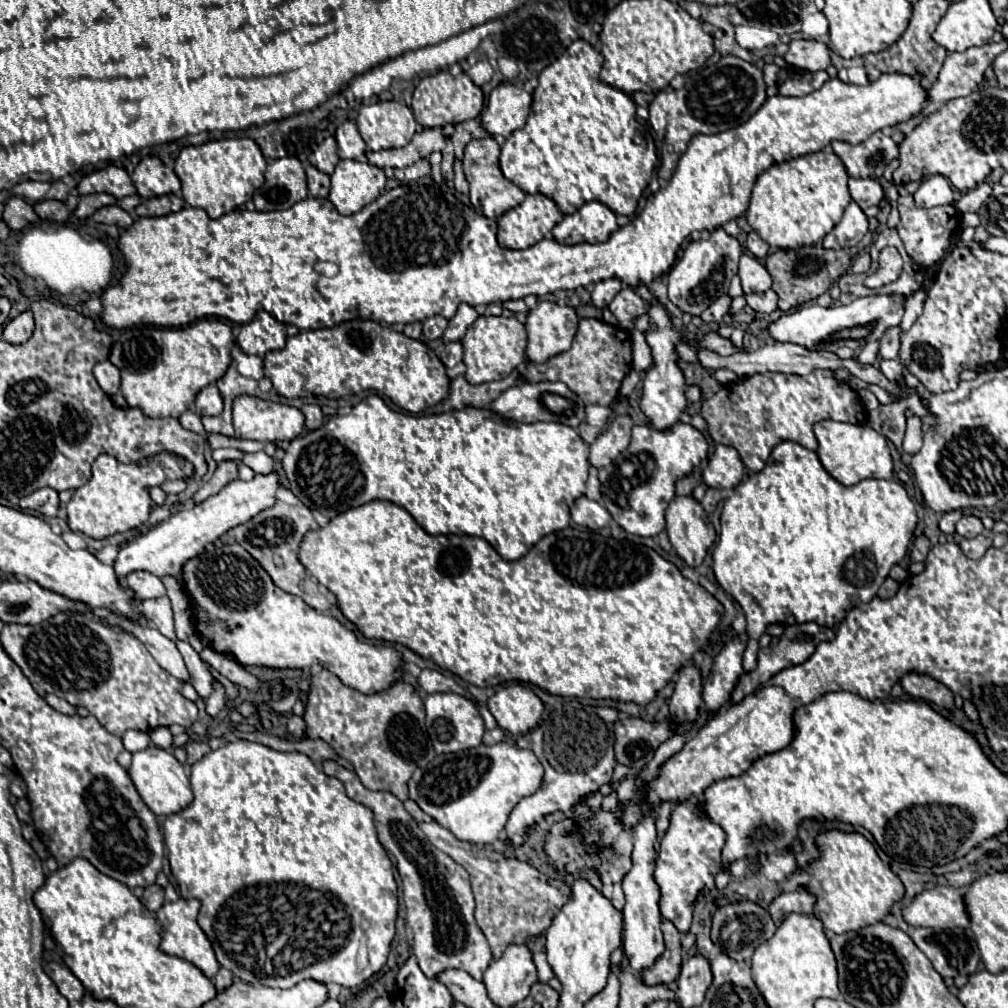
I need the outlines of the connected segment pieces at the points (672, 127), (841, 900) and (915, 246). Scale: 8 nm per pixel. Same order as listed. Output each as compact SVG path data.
M735 56L721 58L713 70L701 68L699 72L691 72L681 90L661 90L655 100L649 104L649 122L653 130L663 138L661 156L663 164L659 168L659 176L669 180L677 168L679 154L687 150L689 140L695 134L717 134L747 122L765 102L765 82L763 74L755 64L749 64Z
M823 832L817 836L817 846L821 850L821 858L805 868L805 872L811 874L811 882L807 884L807 890L817 896L815 904L815 916L823 922L825 930L831 930L835 934L845 934L851 930L861 930L867 926L873 926L881 922L893 908L895 902L901 902L905 896L903 882L891 872L887 864L881 862L881 858L875 852L875 846L861 834L853 832Z
M911 194L899 196L897 206L899 206L899 214L901 214L897 230L899 230L899 236L901 236L903 244L905 244L907 254L919 266L933 266L933 264L941 262L949 254L953 224L959 224L957 210L951 208L951 206L949 208L947 206L937 206L937 208L929 208L929 210L927 208L917 208Z

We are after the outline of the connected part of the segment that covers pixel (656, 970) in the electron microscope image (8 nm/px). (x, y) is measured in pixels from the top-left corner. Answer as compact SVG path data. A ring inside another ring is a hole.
M663 920L661 930L665 932L665 952L653 968L643 970L643 982L649 986L671 984L681 970L681 934L669 920Z

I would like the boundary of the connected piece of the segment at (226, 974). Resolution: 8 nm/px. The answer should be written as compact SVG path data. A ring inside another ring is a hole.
M219 968L219 972L217 972L217 976L213 978L213 982L215 982L215 986L217 986L217 990L225 990L225 986L229 986L231 982L233 982L233 972L231 970L227 970L227 968Z

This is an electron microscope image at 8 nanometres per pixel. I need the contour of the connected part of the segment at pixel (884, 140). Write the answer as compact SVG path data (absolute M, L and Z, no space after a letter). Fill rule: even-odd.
M883 132L871 134L857 146L833 142L831 148L843 160L849 176L853 178L881 178L889 160L899 154L893 138Z

